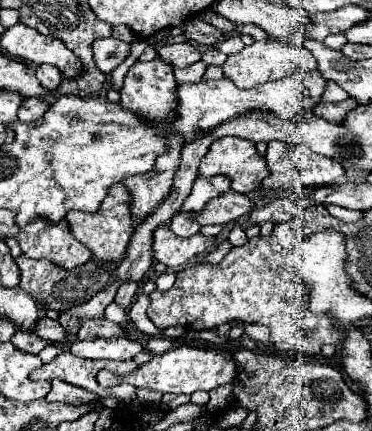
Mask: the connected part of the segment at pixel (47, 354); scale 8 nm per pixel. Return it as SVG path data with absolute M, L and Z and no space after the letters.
M49 343L41 353L39 353L39 357L43 359L43 363L49 363L49 361L53 361L57 355L61 355L65 349L63 349L63 345L61 343Z

